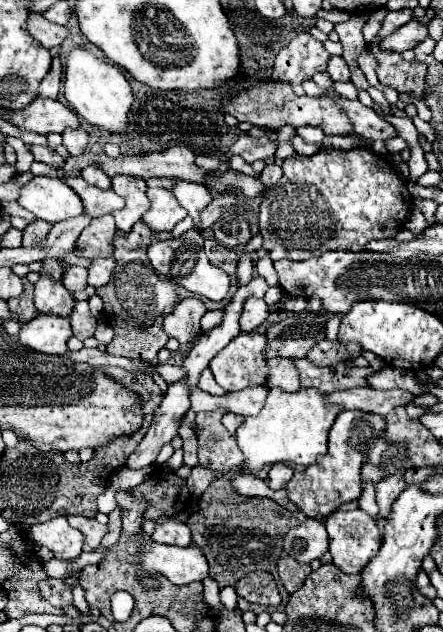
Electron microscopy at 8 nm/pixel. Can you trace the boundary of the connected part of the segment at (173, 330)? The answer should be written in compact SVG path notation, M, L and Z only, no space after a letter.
M188 297L182 299L172 315L164 317L164 331L168 333L168 337L178 339L180 345L188 345L202 329L200 329L200 319L206 313L204 303L200 299Z

